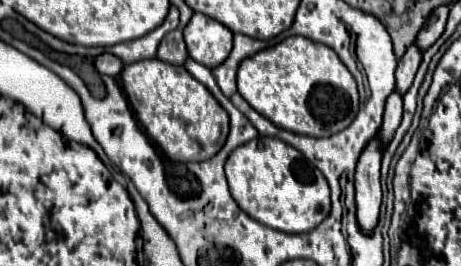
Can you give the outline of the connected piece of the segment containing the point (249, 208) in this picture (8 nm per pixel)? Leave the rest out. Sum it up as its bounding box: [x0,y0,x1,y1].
[226,137,330,231]

